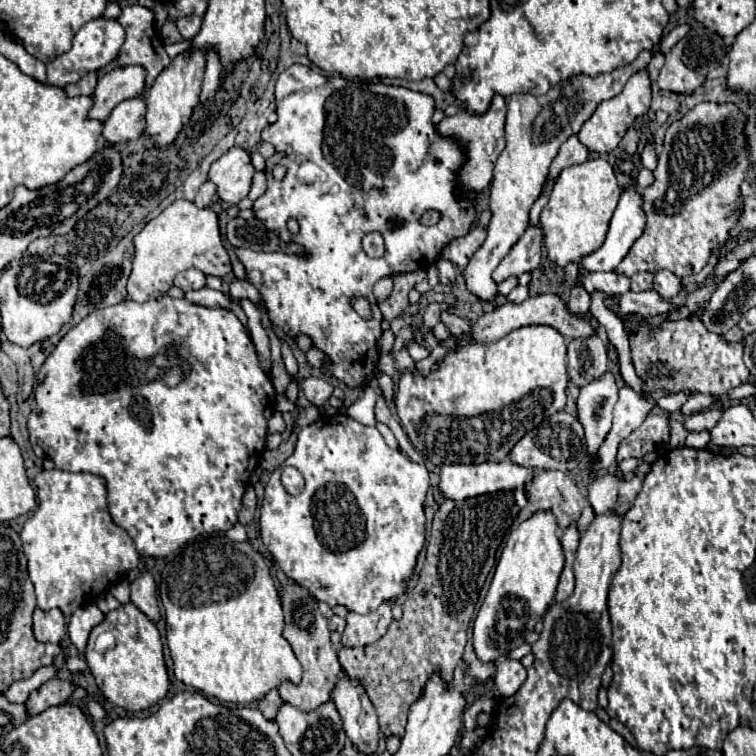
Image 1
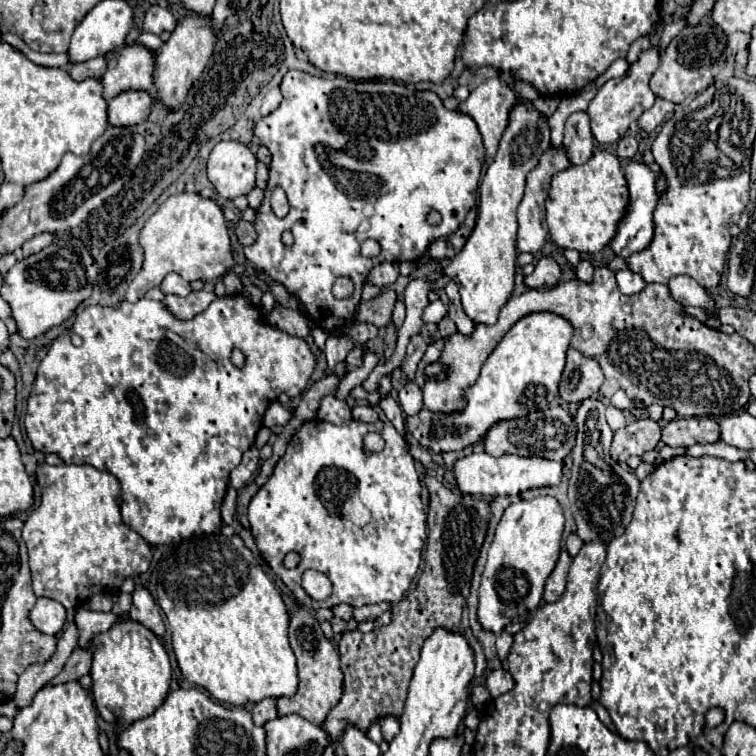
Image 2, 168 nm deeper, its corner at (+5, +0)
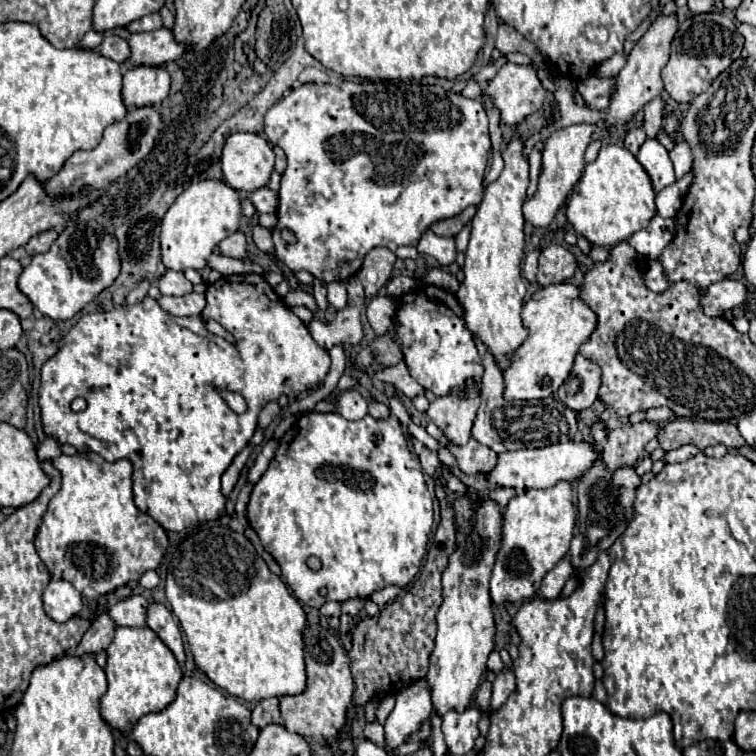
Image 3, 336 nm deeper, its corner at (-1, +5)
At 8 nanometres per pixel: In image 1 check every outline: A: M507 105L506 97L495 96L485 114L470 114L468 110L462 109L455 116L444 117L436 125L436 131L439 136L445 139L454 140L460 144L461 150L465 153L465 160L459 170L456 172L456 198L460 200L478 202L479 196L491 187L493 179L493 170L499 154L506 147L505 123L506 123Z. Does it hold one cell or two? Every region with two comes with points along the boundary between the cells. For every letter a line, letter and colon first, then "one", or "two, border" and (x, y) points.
A: one

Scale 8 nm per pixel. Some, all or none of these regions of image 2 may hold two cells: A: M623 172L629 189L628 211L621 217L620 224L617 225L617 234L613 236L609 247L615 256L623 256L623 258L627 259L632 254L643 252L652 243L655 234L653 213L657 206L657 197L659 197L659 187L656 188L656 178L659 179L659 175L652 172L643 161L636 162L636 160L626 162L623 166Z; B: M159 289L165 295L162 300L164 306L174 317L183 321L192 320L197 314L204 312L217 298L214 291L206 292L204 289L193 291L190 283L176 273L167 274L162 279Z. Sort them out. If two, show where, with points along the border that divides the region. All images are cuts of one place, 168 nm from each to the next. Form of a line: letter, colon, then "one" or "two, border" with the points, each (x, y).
A: one
B: two, border (192, 291), (182, 296), (172, 293), (165, 295)

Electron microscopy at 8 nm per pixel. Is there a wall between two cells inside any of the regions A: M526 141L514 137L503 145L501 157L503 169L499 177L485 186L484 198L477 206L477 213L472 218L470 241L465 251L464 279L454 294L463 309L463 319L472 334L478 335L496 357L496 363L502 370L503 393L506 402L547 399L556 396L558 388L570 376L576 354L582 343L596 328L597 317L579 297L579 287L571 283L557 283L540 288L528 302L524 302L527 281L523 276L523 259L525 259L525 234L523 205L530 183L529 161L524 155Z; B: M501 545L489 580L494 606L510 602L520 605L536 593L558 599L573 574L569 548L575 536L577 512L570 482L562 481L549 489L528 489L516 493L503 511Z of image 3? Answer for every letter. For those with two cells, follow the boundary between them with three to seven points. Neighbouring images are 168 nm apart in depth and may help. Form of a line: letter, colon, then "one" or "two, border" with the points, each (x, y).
A: two, border (525, 303), (520, 317), (526, 336), (508, 356), (508, 362), (503, 370)
B: two, border (568, 554), (543, 577), (540, 581), (538, 592)

